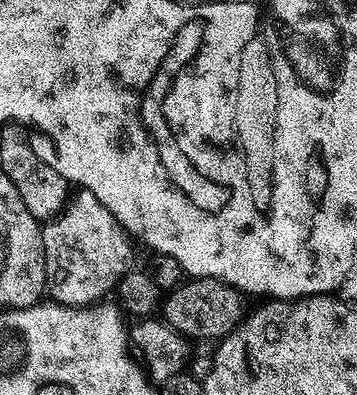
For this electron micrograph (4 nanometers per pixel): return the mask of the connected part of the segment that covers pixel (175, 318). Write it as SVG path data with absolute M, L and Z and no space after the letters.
M210 276L186 279L160 301L159 312L166 324L170 324L182 337L194 336L197 340L216 342L227 335L243 319L242 293Z

